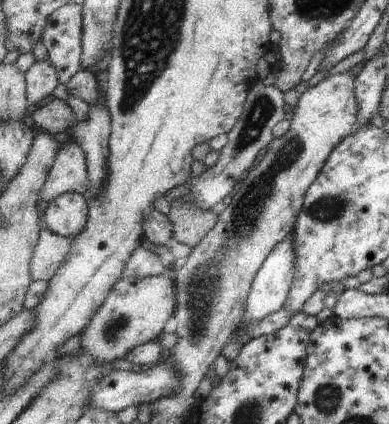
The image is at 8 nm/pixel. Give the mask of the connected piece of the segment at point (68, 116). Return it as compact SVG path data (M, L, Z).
M56 98L44 107L36 109L31 118L38 129L50 135L66 131L68 127L73 127L78 123L74 110L63 100Z

